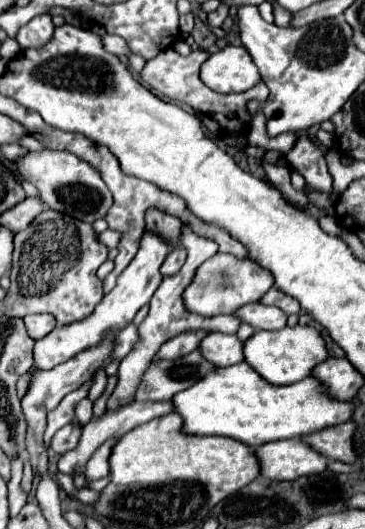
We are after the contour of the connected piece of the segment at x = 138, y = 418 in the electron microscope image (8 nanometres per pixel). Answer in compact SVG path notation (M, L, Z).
M159 401L159 403L133 403L133 405L125 405L119 409L105 409L105 413L101 417L93 417L85 427L83 427L83 435L79 439L79 445L73 451L67 451L65 455L61 455L61 459L57 461L57 469L61 473L73 475L75 469L83 469L87 465L87 461L91 459L91 455L107 441L107 439L119 439L121 435L125 435L127 431L135 429L137 425L143 425L159 415L171 413L171 401Z

